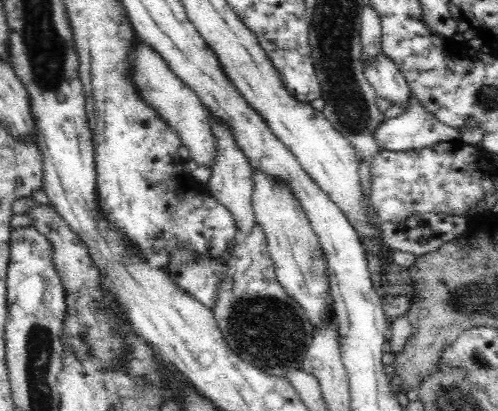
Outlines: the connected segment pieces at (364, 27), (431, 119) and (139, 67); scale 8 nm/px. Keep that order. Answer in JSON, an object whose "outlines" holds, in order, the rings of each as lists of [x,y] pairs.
{"outlines":[[[[366,2],[361,14],[361,60],[366,66],[381,50],[382,23],[376,9]]],[[[412,97],[405,112],[386,119],[377,128],[376,139],[381,150],[404,152],[420,150],[438,142],[460,140],[461,133],[442,124],[434,115]]],[[[138,38],[136,48],[132,50],[133,78],[136,79],[137,91],[140,97],[153,106],[163,119],[181,137],[182,145],[189,150],[192,158],[200,166],[211,166],[215,151],[215,140],[211,131],[209,112],[200,102],[198,95],[182,82],[163,62],[163,58]]]]}

